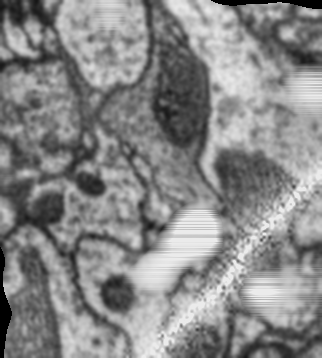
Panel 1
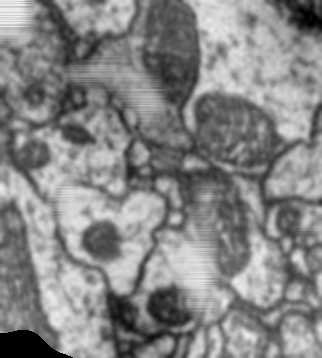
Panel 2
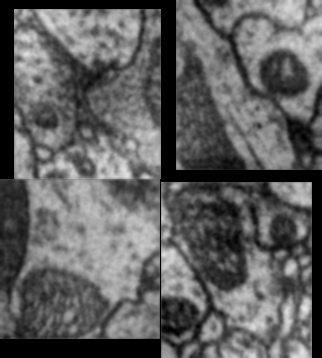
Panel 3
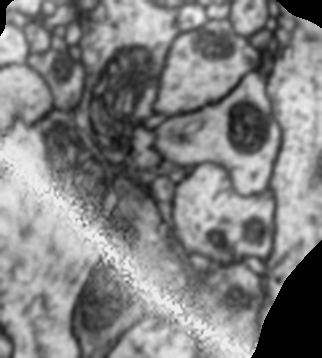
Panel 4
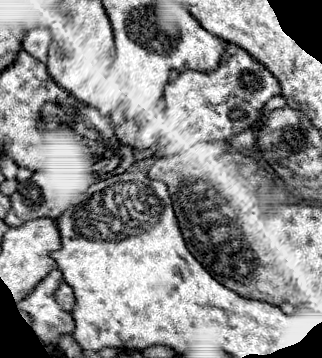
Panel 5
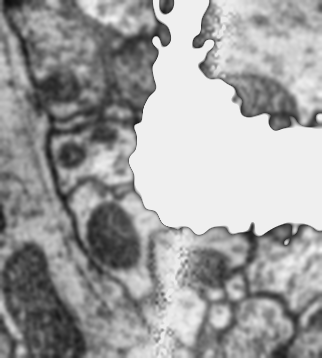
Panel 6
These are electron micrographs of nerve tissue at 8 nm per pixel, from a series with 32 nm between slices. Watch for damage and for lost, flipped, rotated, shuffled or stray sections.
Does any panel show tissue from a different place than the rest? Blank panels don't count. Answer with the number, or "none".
none

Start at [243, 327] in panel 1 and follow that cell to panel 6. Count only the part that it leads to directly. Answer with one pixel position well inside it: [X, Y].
[236, 287]

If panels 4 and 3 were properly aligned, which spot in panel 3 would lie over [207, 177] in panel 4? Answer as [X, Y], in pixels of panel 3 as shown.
[292, 13]

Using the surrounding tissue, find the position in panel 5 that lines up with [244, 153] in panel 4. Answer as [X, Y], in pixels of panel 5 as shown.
[175, 44]

